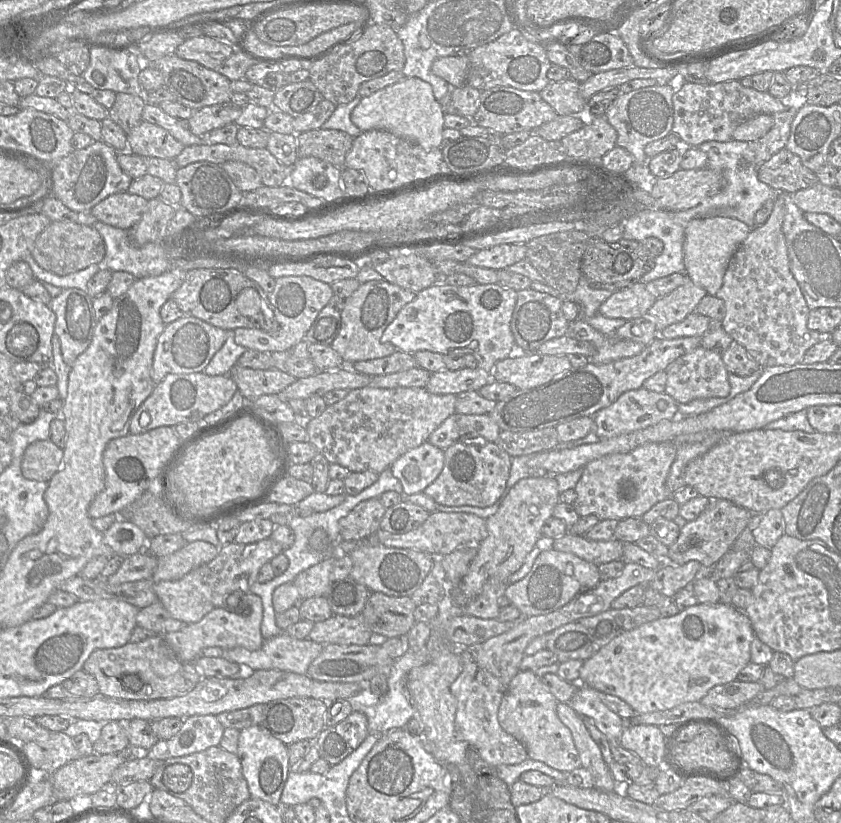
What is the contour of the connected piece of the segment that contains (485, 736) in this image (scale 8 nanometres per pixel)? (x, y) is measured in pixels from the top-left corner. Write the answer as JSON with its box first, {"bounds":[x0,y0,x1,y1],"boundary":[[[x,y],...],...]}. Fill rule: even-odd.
{"bounds":[454,563,655,767],"boundary":[[[625,563],[623,572],[616,578],[601,580],[590,590],[574,597],[560,609],[543,615],[522,617],[513,629],[471,646],[462,646],[462,671],[454,683],[457,699],[455,726],[457,738],[474,748],[491,767],[516,765],[528,759],[527,749],[512,735],[505,732],[498,721],[498,710],[511,680],[521,671],[520,664],[529,643],[541,635],[579,618],[595,616],[611,609],[612,602],[636,585],[647,586],[655,570],[636,563]]]}

